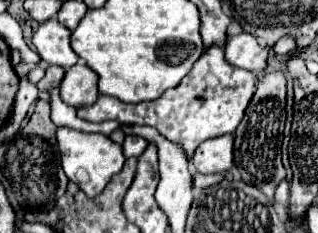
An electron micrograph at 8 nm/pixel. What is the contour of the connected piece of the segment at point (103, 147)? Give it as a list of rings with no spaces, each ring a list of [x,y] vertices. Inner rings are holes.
[[[58,126],[56,128],[56,140],[58,140],[60,156],[62,156],[62,168],[68,176],[68,180],[76,182],[88,196],[96,196],[98,192],[102,192],[104,186],[108,184],[108,180],[114,174],[118,174],[124,166],[126,158],[124,158],[122,146],[112,142],[104,134],[88,134],[88,132],[72,130],[66,126]]]

